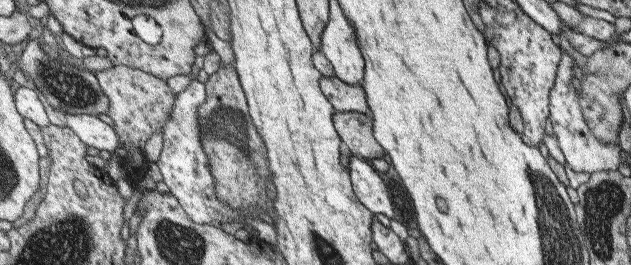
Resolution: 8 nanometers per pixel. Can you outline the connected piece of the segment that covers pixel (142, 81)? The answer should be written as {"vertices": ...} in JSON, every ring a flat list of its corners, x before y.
{"vertices":[[122,65,106,68,104,70,97,70,93,73,98,77,101,84,102,92,109,99,109,108,106,112,112,120,112,128,118,136,118,151,120,154,129,154,128,158,122,158,125,161,124,168,140,168,144,164,144,145,146,141,154,134,154,132,161,132,166,121,169,120,169,112,173,110,174,94,170,92,170,88,162,82,162,79,152,76,150,73,142,72,141,70,130,68]]}

